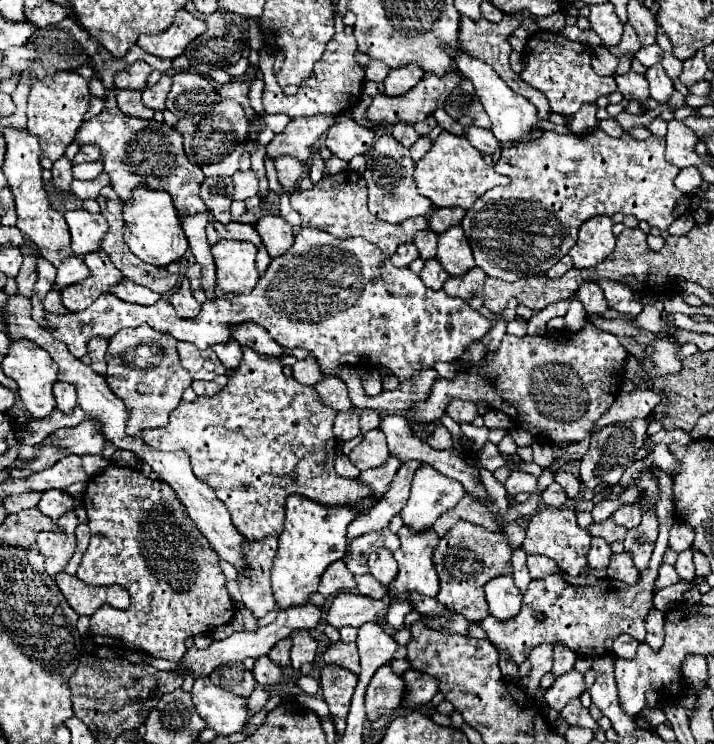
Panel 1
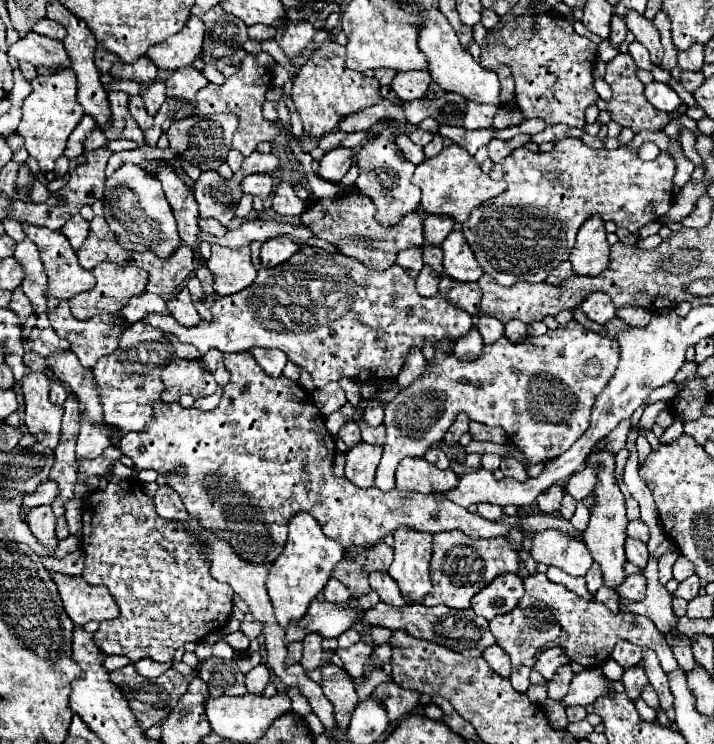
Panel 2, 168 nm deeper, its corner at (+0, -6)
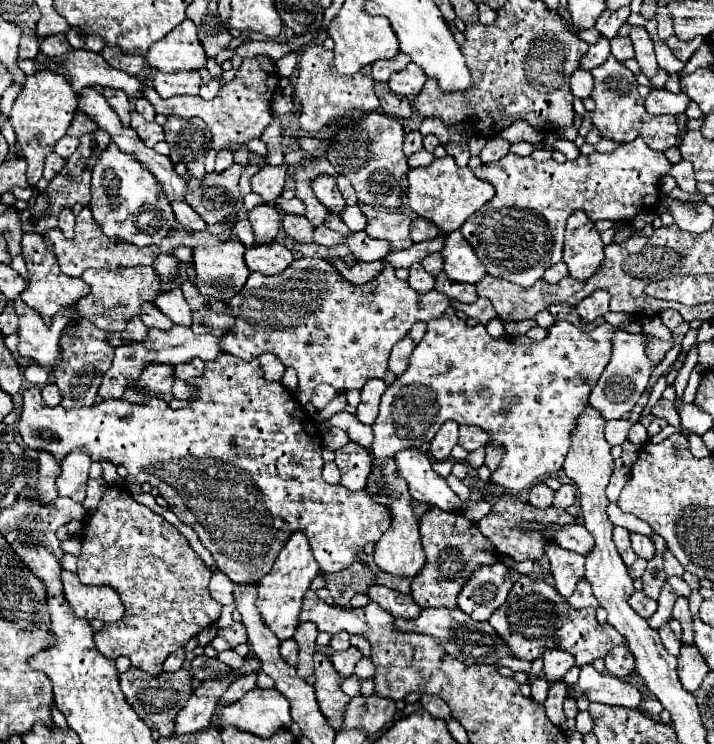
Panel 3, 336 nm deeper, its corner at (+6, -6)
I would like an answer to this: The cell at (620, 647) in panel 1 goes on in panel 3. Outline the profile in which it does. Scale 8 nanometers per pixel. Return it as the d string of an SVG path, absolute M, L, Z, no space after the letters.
M614 646L604 658L604 662L606 662L606 670L618 678L626 678L634 670L634 658L628 646Z

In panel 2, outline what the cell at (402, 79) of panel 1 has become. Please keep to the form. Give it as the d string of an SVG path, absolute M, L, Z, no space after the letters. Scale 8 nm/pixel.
M412 70L412 72L398 72L392 82L392 90L402 100L416 100L424 98L430 88L432 76L428 70Z

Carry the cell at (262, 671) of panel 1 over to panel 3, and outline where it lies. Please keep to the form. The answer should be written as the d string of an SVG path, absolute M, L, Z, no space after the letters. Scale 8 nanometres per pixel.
M256 672L242 674L228 686L224 696L220 698L220 704L228 704L228 702L234 702L234 700L240 700L252 688L256 688Z

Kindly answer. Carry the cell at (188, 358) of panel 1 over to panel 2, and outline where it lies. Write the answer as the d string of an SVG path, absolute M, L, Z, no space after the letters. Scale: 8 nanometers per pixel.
M172 360L162 370L162 382L166 386L162 392L162 402L178 402L182 394L190 394L198 400L214 394L218 388L214 376L202 370L200 360Z

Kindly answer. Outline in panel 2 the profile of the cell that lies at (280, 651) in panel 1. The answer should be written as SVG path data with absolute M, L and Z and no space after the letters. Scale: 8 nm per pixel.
M290 642L286 664L296 664L296 662L300 662L300 658L302 658L302 642Z

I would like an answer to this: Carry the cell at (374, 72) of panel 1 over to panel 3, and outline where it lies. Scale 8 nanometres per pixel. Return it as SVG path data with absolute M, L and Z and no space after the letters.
M402 52L396 58L392 58L392 60L378 60L378 62L374 62L372 64L372 78L374 78L374 82L388 82L390 74L406 68L408 62L410 62L410 58L406 54L402 54Z

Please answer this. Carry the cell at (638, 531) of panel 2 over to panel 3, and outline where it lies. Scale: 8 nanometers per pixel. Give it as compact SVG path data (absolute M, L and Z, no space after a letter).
M632 532L630 538L632 538L632 548L634 548L634 552L640 558L648 558L650 560L654 556L654 544L652 544L652 540L648 536L642 536L642 534Z

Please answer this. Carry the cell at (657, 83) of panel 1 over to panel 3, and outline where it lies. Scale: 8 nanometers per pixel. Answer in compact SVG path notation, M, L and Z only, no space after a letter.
M660 88L660 90L652 90L648 94L646 110L650 114L672 114L672 116L676 116L676 114L682 114L686 110L688 102L690 102L690 98L684 92L674 94L666 88Z

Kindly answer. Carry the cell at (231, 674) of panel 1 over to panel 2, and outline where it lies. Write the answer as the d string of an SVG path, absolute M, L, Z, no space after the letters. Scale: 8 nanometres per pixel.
M210 656L200 664L200 678L206 682L210 696L244 696L244 674L238 670L234 660L222 660Z

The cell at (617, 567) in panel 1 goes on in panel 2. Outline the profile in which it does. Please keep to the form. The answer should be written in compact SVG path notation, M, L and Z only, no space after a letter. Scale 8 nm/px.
M640 574L626 576L622 586L618 586L618 596L628 598L628 600L642 600L646 596L646 578Z

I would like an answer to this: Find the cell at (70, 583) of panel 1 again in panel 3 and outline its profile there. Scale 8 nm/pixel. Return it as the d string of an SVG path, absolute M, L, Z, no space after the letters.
M62 570L60 580L64 586L66 602L76 618L98 618L102 622L116 622L124 616L120 596L110 586L86 586L74 572L68 570Z

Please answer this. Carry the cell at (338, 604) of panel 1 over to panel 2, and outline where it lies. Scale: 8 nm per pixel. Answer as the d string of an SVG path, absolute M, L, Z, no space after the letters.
M378 602L376 608L366 610L362 614L362 620L368 626L384 626L388 630L404 630L414 638L436 642L436 644L446 646L446 648L460 652L464 656L482 656L482 652L488 646L496 644L490 628L488 628L488 620L476 616L472 608L466 608L466 610L454 610L448 606L426 608L424 604L410 604L410 606L406 604L402 608L394 608L384 602Z

